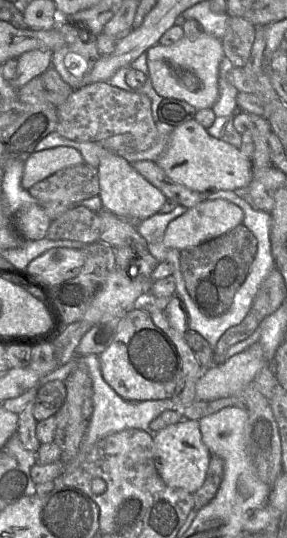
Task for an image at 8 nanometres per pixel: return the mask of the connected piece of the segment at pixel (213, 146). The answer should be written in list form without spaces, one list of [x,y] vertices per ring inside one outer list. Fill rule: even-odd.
[[[195,118],[174,127],[168,137],[165,150],[155,163],[175,182],[204,195],[221,190],[237,191],[248,186],[253,177],[252,161],[243,155],[239,148],[208,134],[207,129]]]

